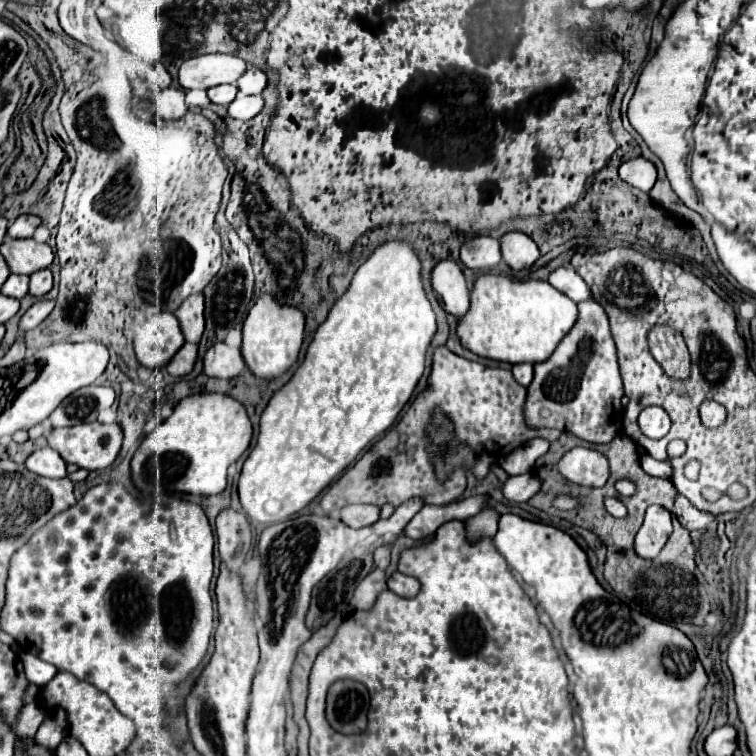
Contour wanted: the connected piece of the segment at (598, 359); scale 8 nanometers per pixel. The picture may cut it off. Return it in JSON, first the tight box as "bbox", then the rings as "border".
{"bbox":[526,301,622,443],"border":[[[596,301],[578,303],[578,319],[570,333],[560,341],[550,359],[534,365],[534,379],[528,387],[526,399],[526,423],[530,427],[552,427],[560,431],[570,431],[576,437],[590,443],[610,443],[614,437],[622,435],[622,379],[618,371],[616,345],[610,333],[608,315]]]}

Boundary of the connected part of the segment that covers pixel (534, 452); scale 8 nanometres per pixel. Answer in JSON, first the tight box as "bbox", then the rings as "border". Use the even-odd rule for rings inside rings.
{"bbox":[500,439,550,475],"border":[[[532,439],[526,445],[514,449],[510,455],[506,455],[500,465],[502,465],[502,469],[506,469],[508,475],[528,473],[534,467],[536,459],[548,451],[548,447],[550,447],[550,441],[546,441],[546,439]]]}

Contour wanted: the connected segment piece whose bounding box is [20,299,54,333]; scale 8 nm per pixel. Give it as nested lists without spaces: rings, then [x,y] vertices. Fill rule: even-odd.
[[[48,299],[36,301],[36,303],[22,315],[22,319],[20,319],[20,333],[38,327],[38,325],[48,317],[48,313],[50,313],[52,309],[54,309],[54,301],[48,301]]]

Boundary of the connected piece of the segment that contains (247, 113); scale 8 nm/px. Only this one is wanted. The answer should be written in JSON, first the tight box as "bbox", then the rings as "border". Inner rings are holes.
{"bbox":[228,93,264,119],"border":[[[241,93],[242,97],[234,99],[230,105],[228,105],[228,113],[236,119],[252,119],[256,117],[262,107],[264,107],[264,99],[262,99],[262,93],[260,95],[244,95]],[[252,96],[252,97],[246,97]]]}

